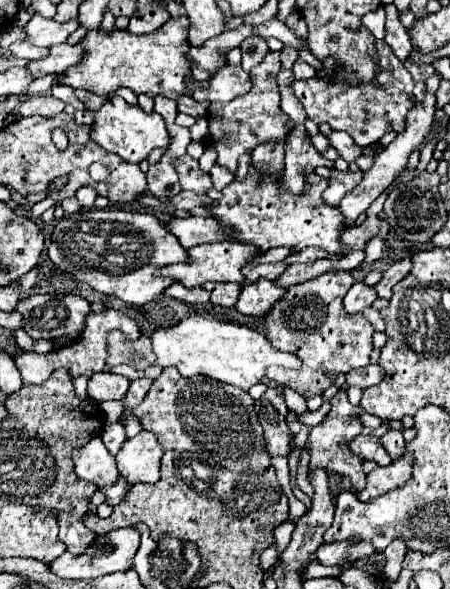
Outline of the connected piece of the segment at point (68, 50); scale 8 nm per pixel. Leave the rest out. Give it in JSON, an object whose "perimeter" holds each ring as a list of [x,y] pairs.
{"perimeter":[[[69,43],[53,45],[53,47],[49,47],[49,55],[45,59],[29,61],[27,69],[31,71],[33,79],[49,75],[49,73],[63,73],[67,67],[81,61],[83,53],[85,51],[81,49],[81,45],[69,45]]]}

